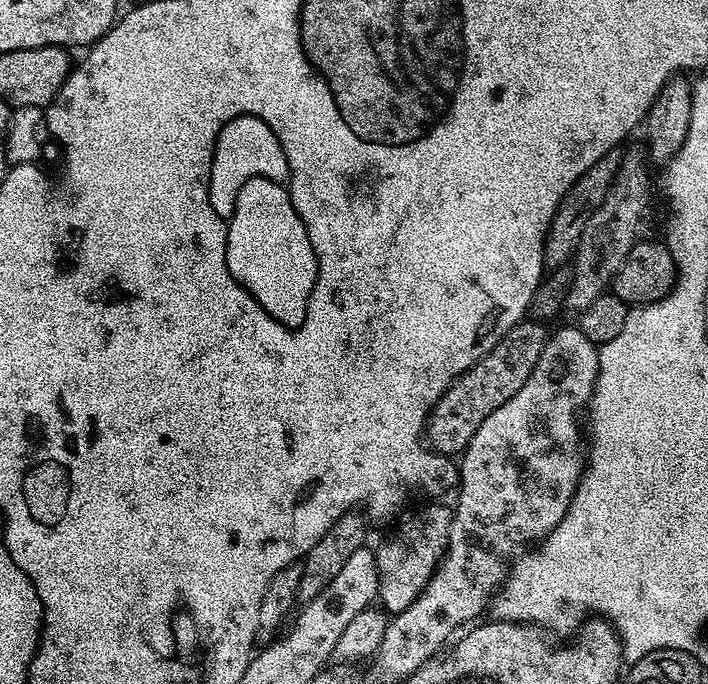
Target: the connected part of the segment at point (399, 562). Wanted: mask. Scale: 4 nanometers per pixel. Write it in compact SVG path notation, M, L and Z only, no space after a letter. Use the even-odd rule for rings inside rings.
M428 502L423 506L425 508L418 509L409 520L402 521L400 529L389 540L382 541L380 548L377 547L375 549L376 569L380 575L378 600L382 605L383 611L389 614L406 610L415 602L418 596L422 594L422 590L430 582L430 578L436 573L437 568L440 567L440 560L444 557L444 551L448 548L453 509L449 505L447 508L444 502Z

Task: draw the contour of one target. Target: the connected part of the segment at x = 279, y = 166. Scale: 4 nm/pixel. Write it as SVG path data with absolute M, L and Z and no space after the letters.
M239 116L229 122L218 134L212 160L216 163L216 168L210 168L210 186L214 186L212 197L214 202L218 202L222 206L226 206L232 199L238 198L238 190L242 190L242 186L246 186L246 182L250 182L250 178L270 178L270 182L284 184L290 177L290 162L286 158L286 150L282 150L282 142L278 142L278 138L269 124L265 120L259 120L256 116Z

